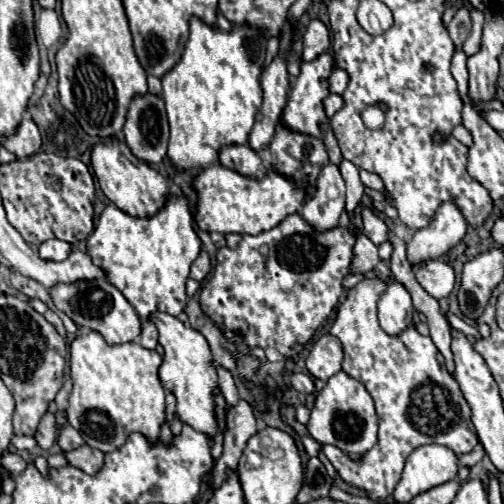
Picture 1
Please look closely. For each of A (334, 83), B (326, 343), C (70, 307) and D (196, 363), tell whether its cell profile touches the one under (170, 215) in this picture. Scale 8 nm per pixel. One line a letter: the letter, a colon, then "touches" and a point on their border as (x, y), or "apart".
A: apart
B: apart
C: touches (130, 303)
D: touches (155, 325)

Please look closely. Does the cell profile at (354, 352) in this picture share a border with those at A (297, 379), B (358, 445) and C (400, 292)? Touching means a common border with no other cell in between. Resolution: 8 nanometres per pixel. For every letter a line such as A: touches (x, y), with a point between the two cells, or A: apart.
A: apart
B: touches (375, 412)
C: touches (378, 318)

